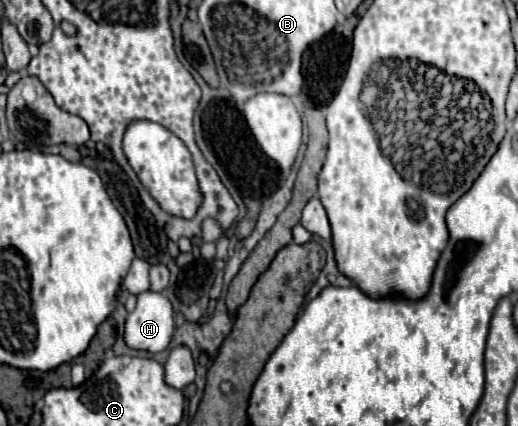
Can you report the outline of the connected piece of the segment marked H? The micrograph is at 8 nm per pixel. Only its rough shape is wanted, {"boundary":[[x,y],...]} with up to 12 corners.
{"boundary":[[142,292],[126,318],[130,348],[162,352],[174,336],[174,308]]}

